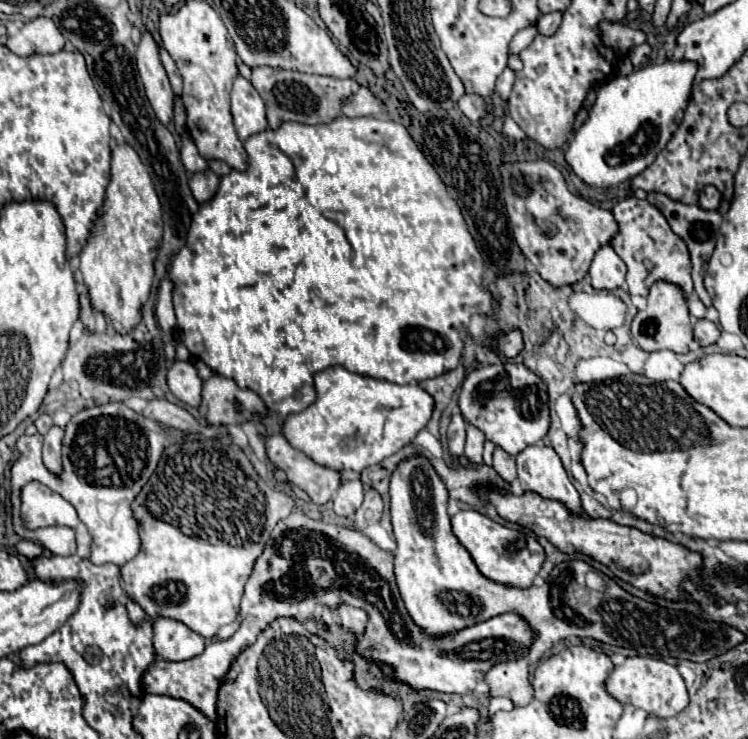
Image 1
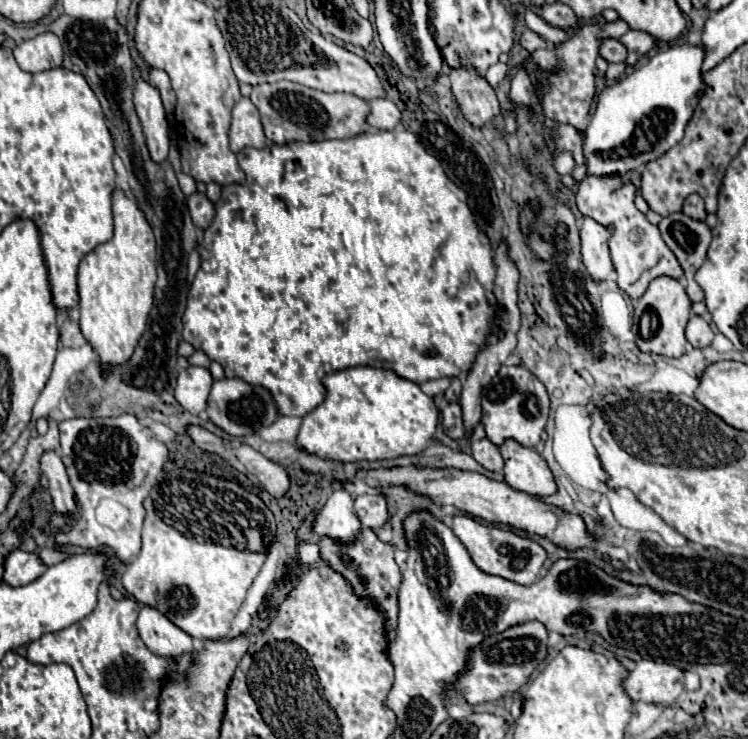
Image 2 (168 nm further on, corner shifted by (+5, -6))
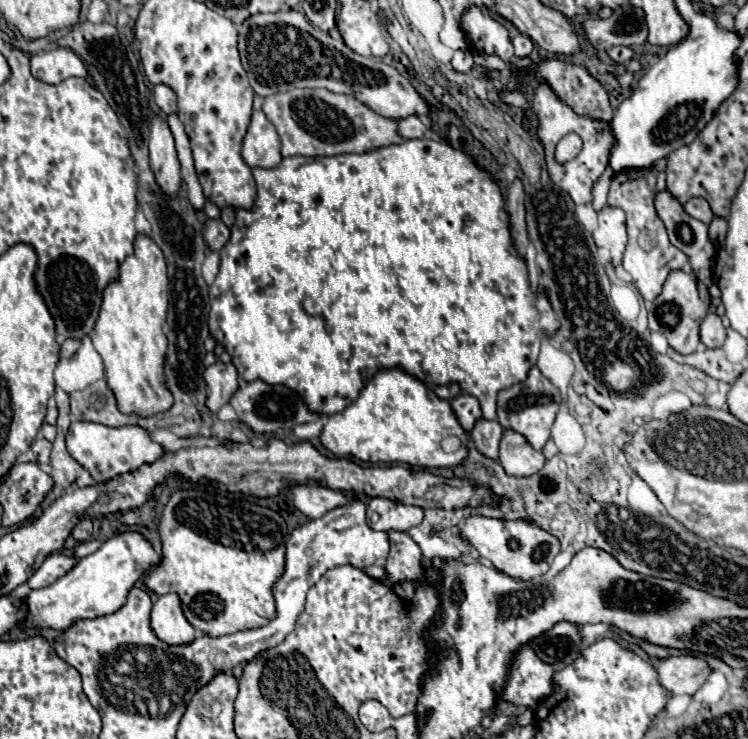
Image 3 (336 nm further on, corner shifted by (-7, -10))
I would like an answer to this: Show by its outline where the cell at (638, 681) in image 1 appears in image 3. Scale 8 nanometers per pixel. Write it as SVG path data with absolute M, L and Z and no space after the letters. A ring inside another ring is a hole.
M670 656L658 666L658 676L664 688L676 694L694 694L710 676L710 666L698 656Z

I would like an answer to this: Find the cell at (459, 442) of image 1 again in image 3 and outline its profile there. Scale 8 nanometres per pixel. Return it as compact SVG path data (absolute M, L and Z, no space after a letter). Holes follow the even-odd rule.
M458 394L456 398L452 398L452 408L454 408L454 412L466 432L470 432L474 422L482 416L478 400L470 394Z

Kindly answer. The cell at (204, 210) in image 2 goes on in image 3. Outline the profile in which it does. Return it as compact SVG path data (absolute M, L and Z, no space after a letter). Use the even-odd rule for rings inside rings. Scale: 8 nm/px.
M208 220L204 226L204 238L212 250L220 252L230 240L230 230L222 220Z

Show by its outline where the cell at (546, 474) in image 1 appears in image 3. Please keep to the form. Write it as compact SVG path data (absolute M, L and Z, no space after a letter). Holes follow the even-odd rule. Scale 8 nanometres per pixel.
M506 428L500 440L498 462L510 476L532 476L544 466L546 458L540 450L534 450L522 434Z

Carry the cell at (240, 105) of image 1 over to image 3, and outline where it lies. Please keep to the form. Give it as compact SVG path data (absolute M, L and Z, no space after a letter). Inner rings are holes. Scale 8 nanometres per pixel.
M262 110L252 114L248 132L242 144L242 158L250 168L276 168L282 160L280 138Z

